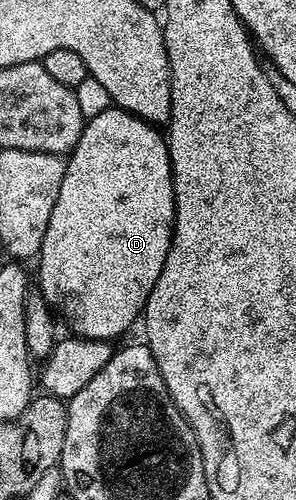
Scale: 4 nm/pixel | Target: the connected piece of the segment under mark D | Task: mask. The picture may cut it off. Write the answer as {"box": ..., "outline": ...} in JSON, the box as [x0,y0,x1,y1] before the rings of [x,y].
{"box":[38,108,176,342],"outline":[[[111,108],[104,112],[94,116],[93,118],[87,119],[84,123],[84,131],[82,136],[78,140],[78,144],[73,148],[72,153],[67,155],[66,161],[68,167],[66,168],[66,176],[62,176],[62,188],[58,188],[58,204],[54,204],[54,212],[50,212],[50,224],[46,224],[46,240],[42,240],[42,259],[44,258],[44,283],[38,286],[38,292],[48,302],[48,305],[52,307],[53,311],[69,326],[71,333],[78,338],[93,338],[94,340],[102,340],[107,342],[109,340],[116,340],[119,334],[124,334],[132,325],[137,325],[138,319],[143,315],[144,305],[146,300],[150,296],[150,292],[154,288],[154,284],[158,284],[158,276],[162,276],[162,264],[166,264],[166,256],[170,252],[170,244],[172,243],[172,226],[176,222],[176,201],[174,200],[174,188],[172,187],[172,165],[170,164],[170,156],[168,155],[168,143],[165,135],[160,134],[155,125],[151,122],[147,122],[146,119],[140,118],[136,114],[131,114],[125,110],[119,108]]]}

